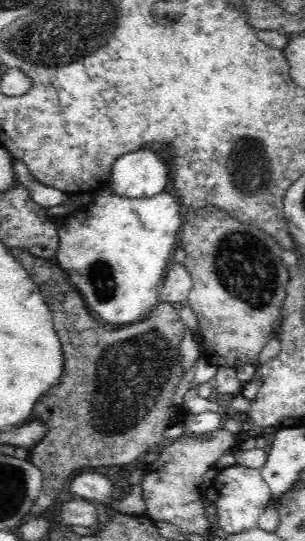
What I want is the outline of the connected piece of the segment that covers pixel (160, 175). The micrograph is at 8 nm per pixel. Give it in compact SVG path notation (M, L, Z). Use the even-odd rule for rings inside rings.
M136 151L136 153L126 153L111 167L111 178L108 183L111 193L118 197L154 197L159 193L169 189L170 174L168 156L162 157L156 151Z

